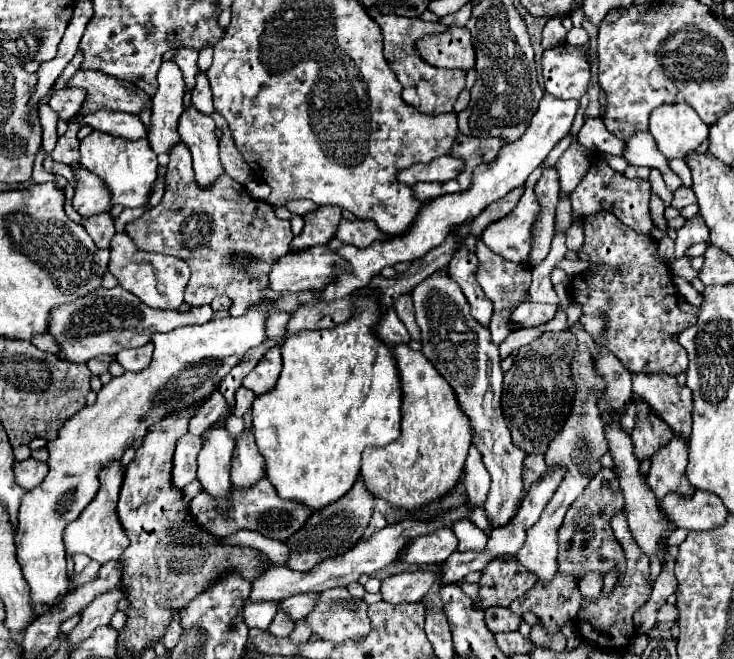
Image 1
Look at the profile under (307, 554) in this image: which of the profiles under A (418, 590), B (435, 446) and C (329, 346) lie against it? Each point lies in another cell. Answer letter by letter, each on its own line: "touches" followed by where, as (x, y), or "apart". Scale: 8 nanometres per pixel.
A: apart
B: touches (367, 487)
C: touches (338, 499)

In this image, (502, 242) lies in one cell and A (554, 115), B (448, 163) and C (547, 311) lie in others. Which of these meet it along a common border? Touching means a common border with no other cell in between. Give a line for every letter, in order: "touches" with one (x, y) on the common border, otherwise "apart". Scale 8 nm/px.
A: touches (544, 159)
B: apart
C: apart

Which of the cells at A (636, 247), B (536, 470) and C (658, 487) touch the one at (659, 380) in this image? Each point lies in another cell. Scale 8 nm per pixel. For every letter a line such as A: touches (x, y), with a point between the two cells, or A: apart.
A: touches (654, 372)
B: apart
C: touches (681, 438)

